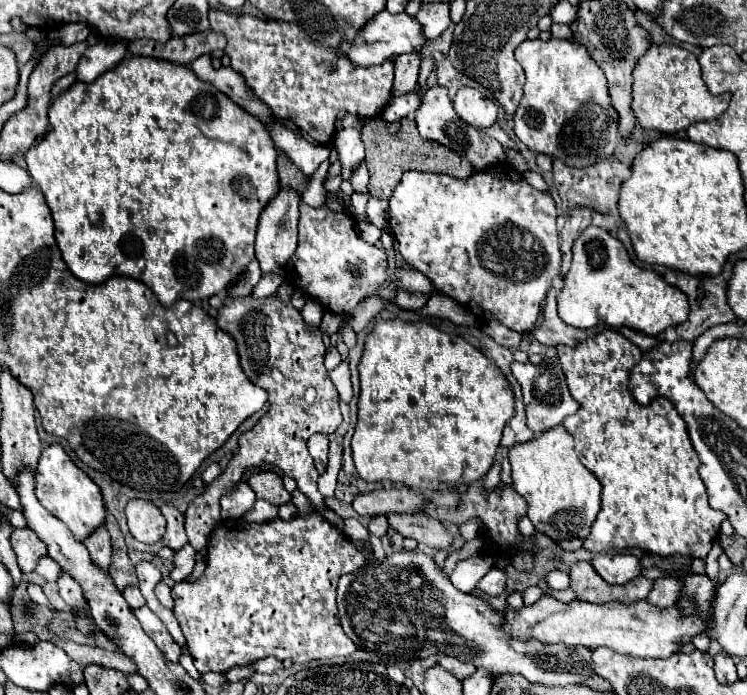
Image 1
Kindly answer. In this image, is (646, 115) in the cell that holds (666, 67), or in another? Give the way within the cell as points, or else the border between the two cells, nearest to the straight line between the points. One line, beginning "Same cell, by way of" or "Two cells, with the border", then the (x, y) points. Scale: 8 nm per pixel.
Same cell, by way of (651, 90)

